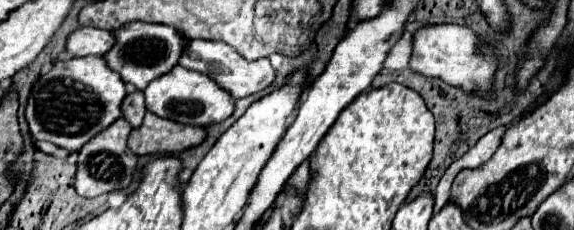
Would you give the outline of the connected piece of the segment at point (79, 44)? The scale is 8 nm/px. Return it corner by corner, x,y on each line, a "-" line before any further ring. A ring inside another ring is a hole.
77,28
67,36
67,50
73,56
103,56
113,46
113,34
101,28

